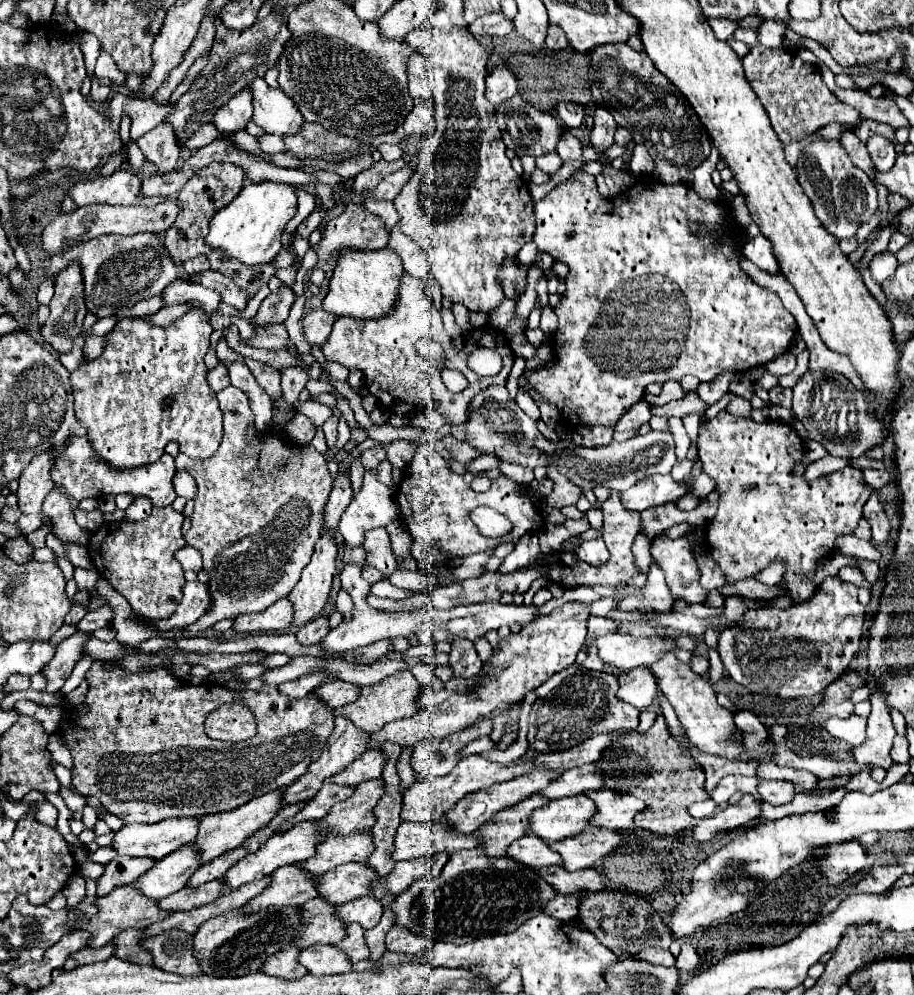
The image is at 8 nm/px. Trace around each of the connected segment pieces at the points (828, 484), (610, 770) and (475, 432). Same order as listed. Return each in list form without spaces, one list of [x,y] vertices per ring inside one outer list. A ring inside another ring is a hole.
[[[724,410],[720,411],[706,427],[700,427],[700,435],[698,435],[698,457],[700,457],[700,461],[704,463],[704,473],[708,473],[708,475],[716,481],[716,491],[718,491],[718,495],[720,495],[720,497],[718,497],[718,511],[716,511],[714,519],[708,523],[708,527],[706,527],[706,551],[708,551],[708,555],[720,565],[722,573],[726,575],[726,585],[734,585],[734,583],[744,581],[744,579],[756,579],[756,575],[758,575],[762,569],[766,569],[770,563],[782,561],[784,567],[786,567],[786,571],[784,571],[782,581],[780,581],[778,585],[784,587],[784,593],[778,595],[778,597],[786,597],[790,603],[802,603],[802,601],[810,599],[810,595],[814,595],[814,591],[816,591],[816,587],[818,587],[818,583],[814,581],[816,567],[818,567],[818,559],[822,559],[824,555],[828,555],[828,553],[834,551],[836,539],[838,539],[840,535],[852,535],[854,529],[858,527],[858,523],[860,523],[860,519],[862,519],[862,507],[864,507],[864,503],[870,499],[870,495],[872,495],[872,491],[874,491],[874,489],[864,481],[862,471],[848,465],[848,467],[844,467],[844,469],[840,469],[840,471],[834,471],[834,473],[822,477],[822,479],[812,479],[812,481],[808,481],[808,479],[804,479],[804,477],[792,477],[792,467],[804,459],[804,449],[806,449],[804,441],[798,439],[796,431],[794,431],[788,423],[778,423],[778,421],[756,423],[756,421],[752,421],[752,419],[736,417],[736,415],[732,415]],[[748,485],[754,485],[754,487],[758,487],[758,489],[746,491],[744,487],[748,487]]]
[[[662,713],[642,737],[632,731],[622,737],[620,743],[608,747],[600,759],[600,771],[606,777],[608,789],[630,793],[646,801],[648,809],[636,817],[634,827],[648,829],[658,835],[676,835],[692,829],[696,819],[690,815],[688,807],[694,801],[708,799],[708,791],[704,789],[704,771],[680,753],[678,743],[666,729],[666,719]]]
[[[488,385],[482,389],[468,407],[468,419],[462,423],[462,429],[466,433],[466,443],[488,455],[496,455],[500,461],[516,463],[526,469],[534,467],[558,467],[560,471],[566,467],[566,475],[570,481],[574,481],[580,489],[594,489],[598,485],[626,491],[634,483],[650,477],[650,475],[666,475],[672,471],[676,459],[672,459],[672,433],[670,431],[648,431],[646,435],[632,437],[622,443],[610,443],[604,447],[560,447],[560,443],[554,443],[546,439],[538,427],[536,421],[530,419],[514,399],[510,399],[510,393],[506,385]]]

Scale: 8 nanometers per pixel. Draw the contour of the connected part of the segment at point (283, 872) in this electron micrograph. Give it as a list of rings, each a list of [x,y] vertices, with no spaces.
[[[286,865],[278,867],[272,875],[272,883],[256,897],[252,899],[244,911],[254,913],[266,907],[282,907],[282,905],[302,905],[316,897],[318,891],[314,891],[314,883],[318,881],[318,875],[306,875],[302,867],[298,865]]]

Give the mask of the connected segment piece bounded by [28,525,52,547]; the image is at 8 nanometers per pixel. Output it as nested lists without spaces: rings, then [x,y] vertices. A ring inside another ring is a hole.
[[[42,525],[38,531],[34,531],[34,533],[28,535],[28,541],[34,543],[36,547],[44,547],[44,545],[46,545],[46,535],[48,535],[48,533],[52,533],[52,527]]]

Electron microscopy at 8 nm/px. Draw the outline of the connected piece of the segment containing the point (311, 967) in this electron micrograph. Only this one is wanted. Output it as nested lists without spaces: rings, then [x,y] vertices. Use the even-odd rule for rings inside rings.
[[[314,943],[314,947],[306,947],[300,953],[300,963],[312,975],[336,975],[354,971],[350,959],[346,959],[346,955],[342,955],[342,951],[338,951],[338,947],[330,943]]]

